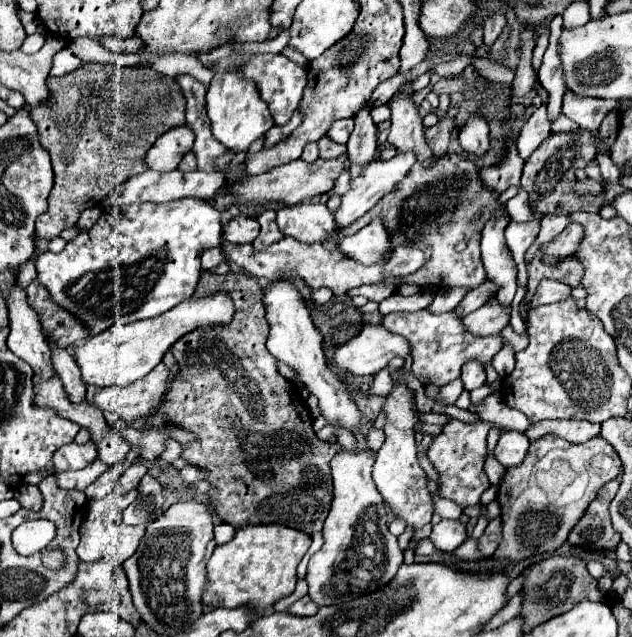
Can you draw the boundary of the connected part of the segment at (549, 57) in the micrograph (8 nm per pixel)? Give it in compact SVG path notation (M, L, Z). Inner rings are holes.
M553 18L549 46L547 46L547 52L543 56L543 64L537 74L541 86L547 88L547 92L549 92L547 112L549 112L551 120L561 114L561 98L565 92L563 68L561 68L561 58L559 58L559 38L561 38L561 18Z

